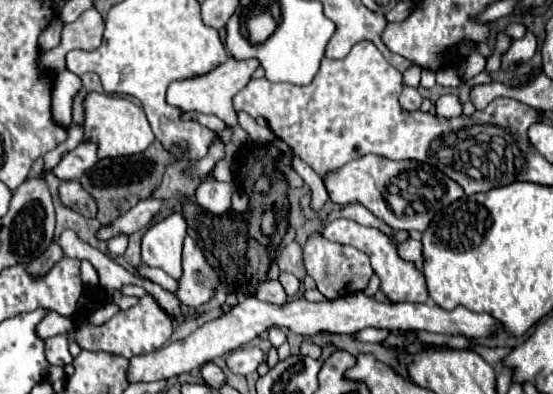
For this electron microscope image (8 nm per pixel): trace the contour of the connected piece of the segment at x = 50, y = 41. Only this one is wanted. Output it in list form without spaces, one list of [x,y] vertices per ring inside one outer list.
[[[54,20],[54,22],[42,32],[42,36],[40,36],[40,50],[42,50],[42,52],[46,52],[46,50],[50,50],[50,48],[54,48],[54,46],[60,44],[60,30],[62,30],[62,22],[60,22],[60,20]]]

